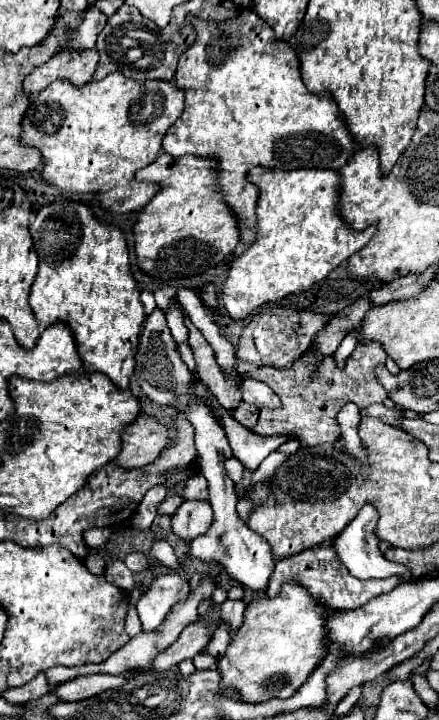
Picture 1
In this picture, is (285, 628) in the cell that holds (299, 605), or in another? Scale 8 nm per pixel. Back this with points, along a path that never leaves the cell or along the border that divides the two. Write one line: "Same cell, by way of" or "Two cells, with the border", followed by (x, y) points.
Same cell, by way of (293, 615)

